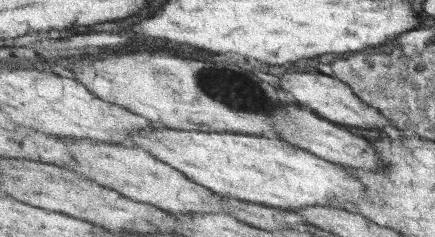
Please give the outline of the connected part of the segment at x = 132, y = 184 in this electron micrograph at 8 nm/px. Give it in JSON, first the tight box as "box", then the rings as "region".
{"box":[58,137,227,214],"region":[[[58,137],[74,153],[75,164],[67,168],[86,175],[106,188],[133,198],[135,201],[157,206],[169,212],[193,214],[194,212],[227,213],[223,197],[213,190],[187,178],[171,164],[157,159],[146,149],[129,144],[110,144],[97,140]]]}

